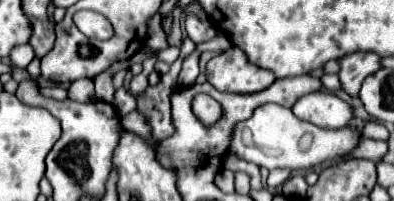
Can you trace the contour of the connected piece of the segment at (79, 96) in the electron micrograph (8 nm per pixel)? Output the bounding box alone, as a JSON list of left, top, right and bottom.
[68,78,96,103]

